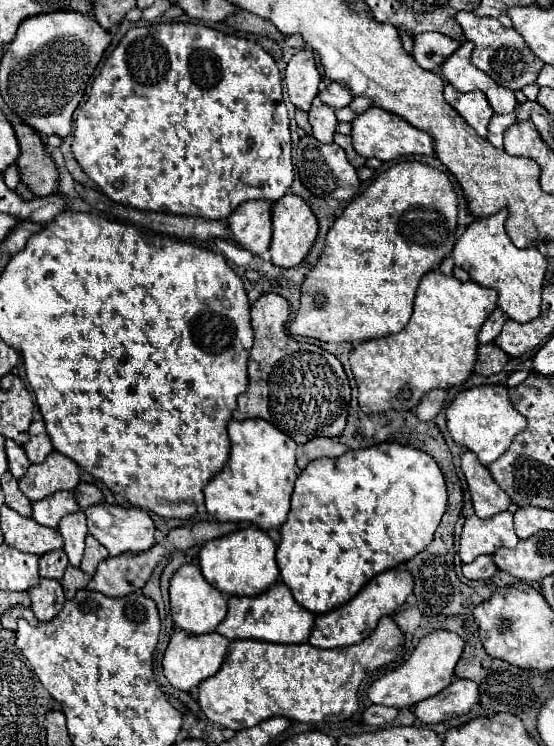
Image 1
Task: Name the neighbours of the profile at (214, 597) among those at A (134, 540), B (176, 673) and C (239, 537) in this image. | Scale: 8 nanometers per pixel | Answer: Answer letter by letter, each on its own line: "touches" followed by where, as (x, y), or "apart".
A: apart
B: touches (195, 633)
C: touches (209, 582)

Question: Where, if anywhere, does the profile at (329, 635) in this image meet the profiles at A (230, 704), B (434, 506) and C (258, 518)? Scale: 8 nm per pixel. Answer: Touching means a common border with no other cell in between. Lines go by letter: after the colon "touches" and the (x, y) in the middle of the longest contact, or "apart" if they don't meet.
A: touches (349, 644)
B: touches (359, 590)
C: apart

